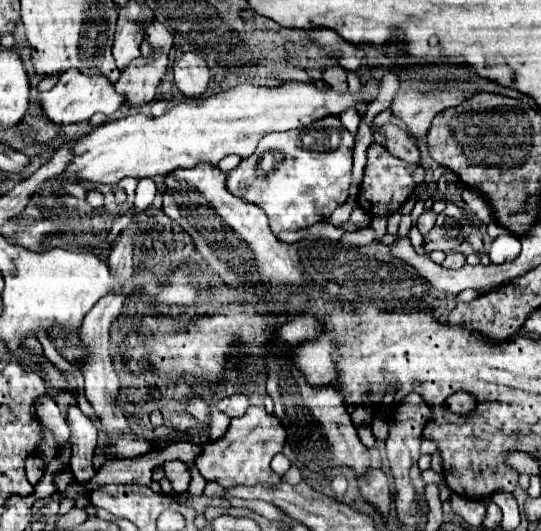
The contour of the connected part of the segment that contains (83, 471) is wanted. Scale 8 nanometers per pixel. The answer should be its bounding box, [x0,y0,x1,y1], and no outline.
[66,407,98,483]

